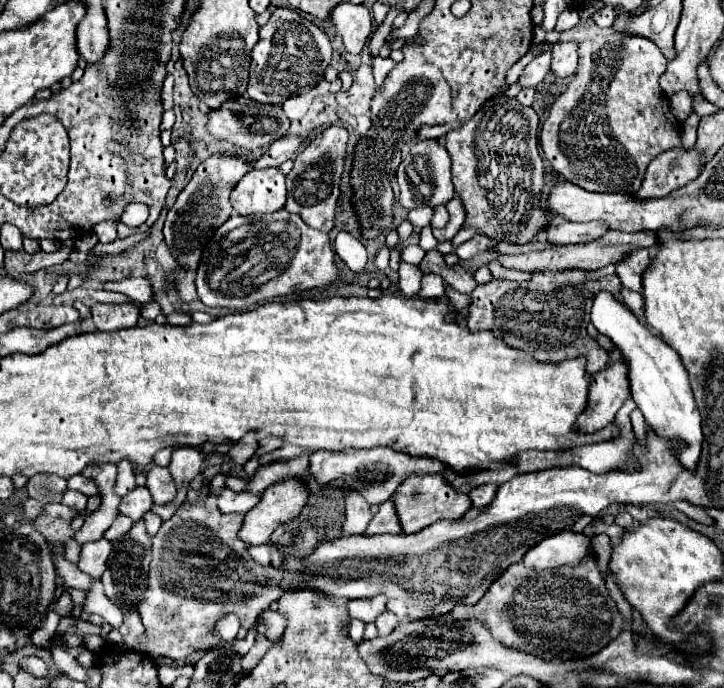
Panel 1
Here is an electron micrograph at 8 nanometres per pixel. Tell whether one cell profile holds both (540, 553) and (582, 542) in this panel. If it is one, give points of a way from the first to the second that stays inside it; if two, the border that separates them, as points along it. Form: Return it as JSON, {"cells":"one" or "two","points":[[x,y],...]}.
{"cells":"one","points":[[561,545]]}

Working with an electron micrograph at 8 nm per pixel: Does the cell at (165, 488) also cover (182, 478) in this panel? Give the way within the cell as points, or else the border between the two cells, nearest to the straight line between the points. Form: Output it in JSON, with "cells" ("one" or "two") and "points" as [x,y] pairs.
{"cells":"two","points":[[155,503],[160,506],[167,505],[177,495],[177,486],[175,480],[172,478],[170,469],[168,467]]}

